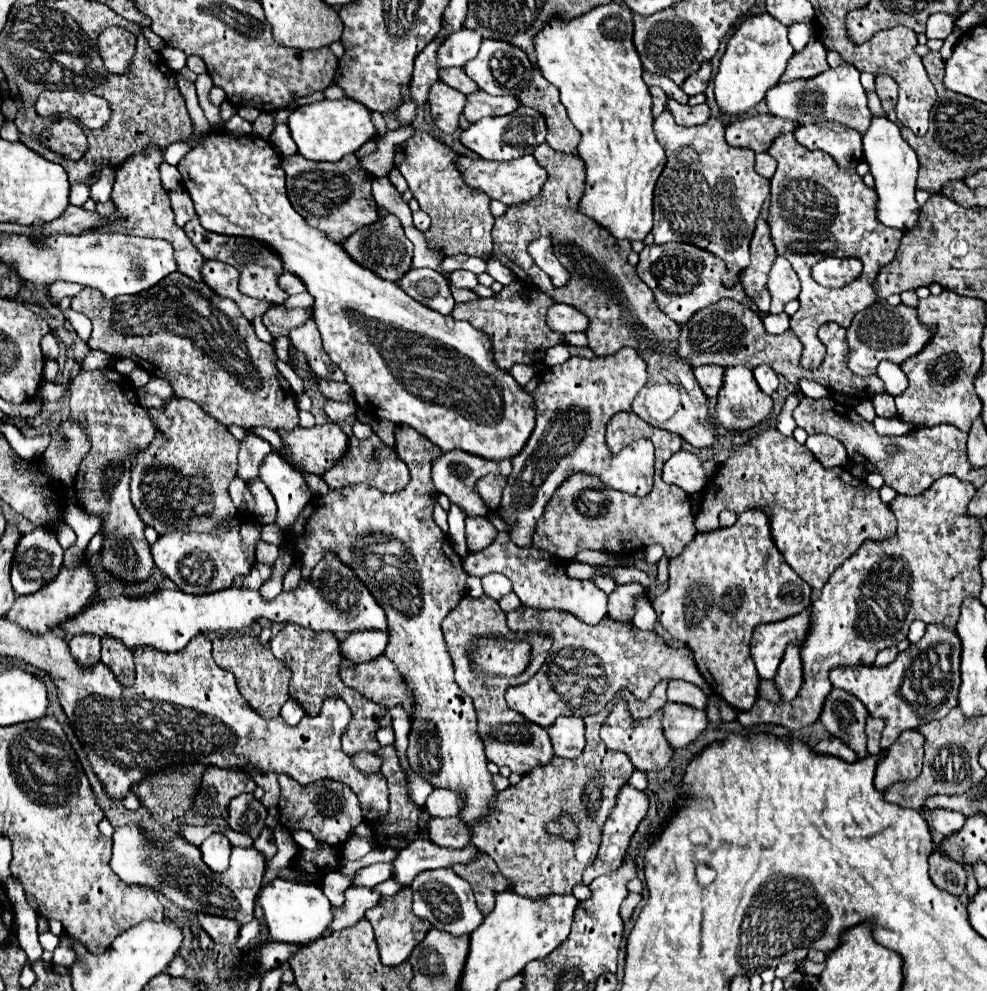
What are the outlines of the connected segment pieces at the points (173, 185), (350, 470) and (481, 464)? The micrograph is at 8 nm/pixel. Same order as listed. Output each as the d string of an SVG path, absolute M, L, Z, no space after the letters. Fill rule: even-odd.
M162 162L160 164L160 176L162 176L162 186L164 186L166 192L176 190L176 188L182 186L182 182L180 182L182 178L180 178L180 172L178 172L176 166L170 166L170 164Z
M372 434L368 440L358 440L352 436L350 452L346 452L346 456L334 468L330 468L330 472L326 472L322 478L326 480L330 490L336 490L348 484L366 482L382 492L400 492L410 482L410 472L408 472L408 466L398 458L394 448L386 446L376 434Z
M452 450L452 452L444 452L442 456L438 456L432 462L432 482L434 488L442 494L446 494L450 498L450 502L458 504L468 516L486 516L488 508L484 506L482 498L474 492L474 484L476 480L480 480L486 474L500 474L500 476L510 476L512 472L512 462L510 460L482 460L482 456L472 456L466 454L464 450Z

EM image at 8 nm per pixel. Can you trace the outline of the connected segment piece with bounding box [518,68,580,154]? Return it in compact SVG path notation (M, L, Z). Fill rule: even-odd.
M534 68L534 78L530 82L530 88L526 88L518 96L518 100L526 106L538 108L546 116L546 124L548 124L546 142L554 150L558 150L558 152L562 150L566 154L576 154L576 146L580 142L580 132L574 128L574 124L570 124L566 108L562 106L562 102L558 98L558 90L540 76L538 68Z

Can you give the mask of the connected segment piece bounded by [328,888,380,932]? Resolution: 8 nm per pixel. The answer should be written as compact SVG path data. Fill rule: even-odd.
M348 888L344 892L344 904L342 906L332 906L332 922L330 922L330 932L344 930L348 926L354 926L358 920L364 918L364 912L378 904L380 896L370 890L370 888Z

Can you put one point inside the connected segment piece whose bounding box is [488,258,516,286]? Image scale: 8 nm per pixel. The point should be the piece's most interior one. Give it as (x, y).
(500, 273)

